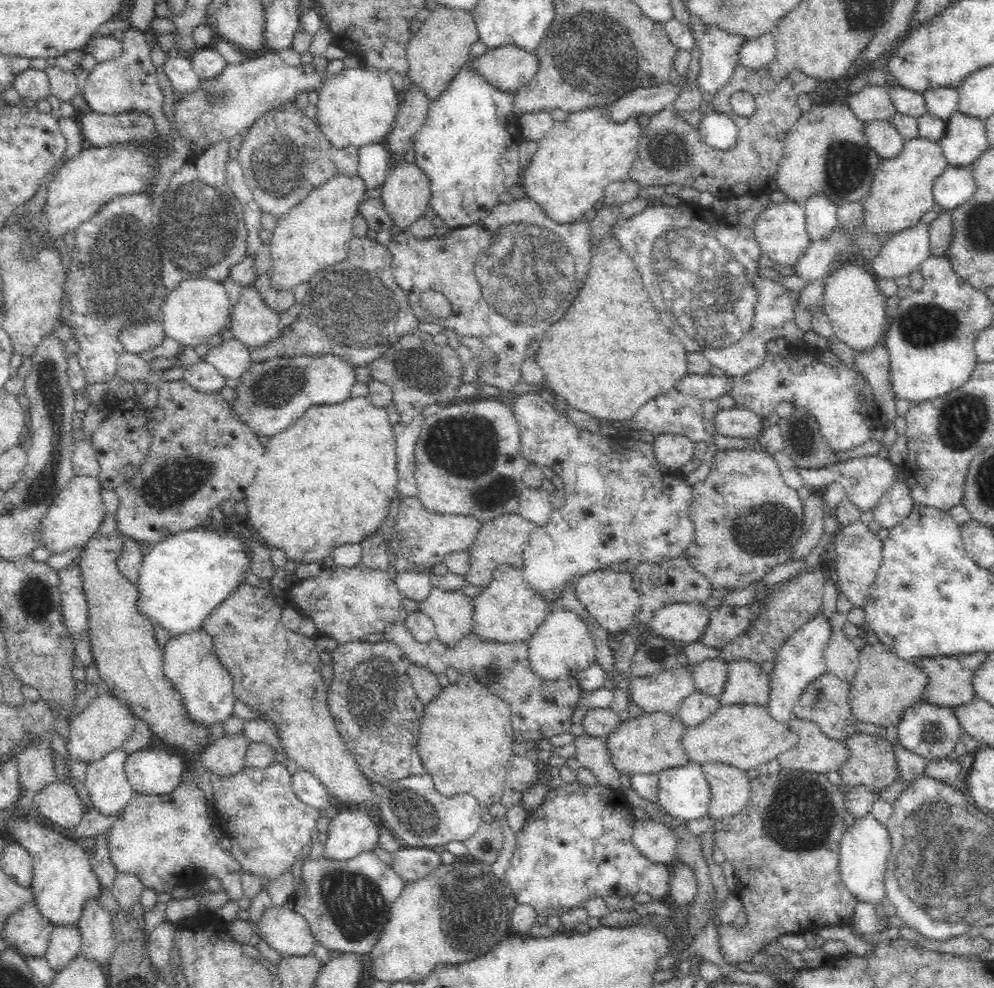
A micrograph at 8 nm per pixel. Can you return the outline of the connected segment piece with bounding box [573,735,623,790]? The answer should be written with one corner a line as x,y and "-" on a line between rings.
582,735
576,737
573,745
576,749
574,757
578,759
582,767
592,771
597,779
596,784
622,790
619,780
620,772
610,761
606,739

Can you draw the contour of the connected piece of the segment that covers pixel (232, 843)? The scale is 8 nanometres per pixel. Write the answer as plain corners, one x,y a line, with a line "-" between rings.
278,761
266,768
244,767
233,775
211,775
213,788
212,810
216,818
215,826
232,853
232,858
240,863
242,872
258,878
267,876
269,880
284,874
297,860
303,846
315,838
314,828
319,818
319,809
304,804
294,793
292,777
286,765

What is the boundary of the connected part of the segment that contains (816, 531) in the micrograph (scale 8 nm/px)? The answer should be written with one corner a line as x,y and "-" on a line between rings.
827,488
813,490
809,498
803,503
804,507
804,525
803,534
798,540
798,544
792,548
792,556
790,560
804,560
820,540
823,533
823,521
826,515
825,493

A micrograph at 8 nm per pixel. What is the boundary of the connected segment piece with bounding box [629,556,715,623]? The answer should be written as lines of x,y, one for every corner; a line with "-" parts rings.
686,556
672,558
660,564
652,564
651,562
640,562
629,569
632,575
634,589
639,593
642,600
642,608
638,608
636,612
636,623
648,623
654,612
658,608
672,604
703,604
708,598
712,597
715,590
700,571
696,571
696,567
690,563
690,559

